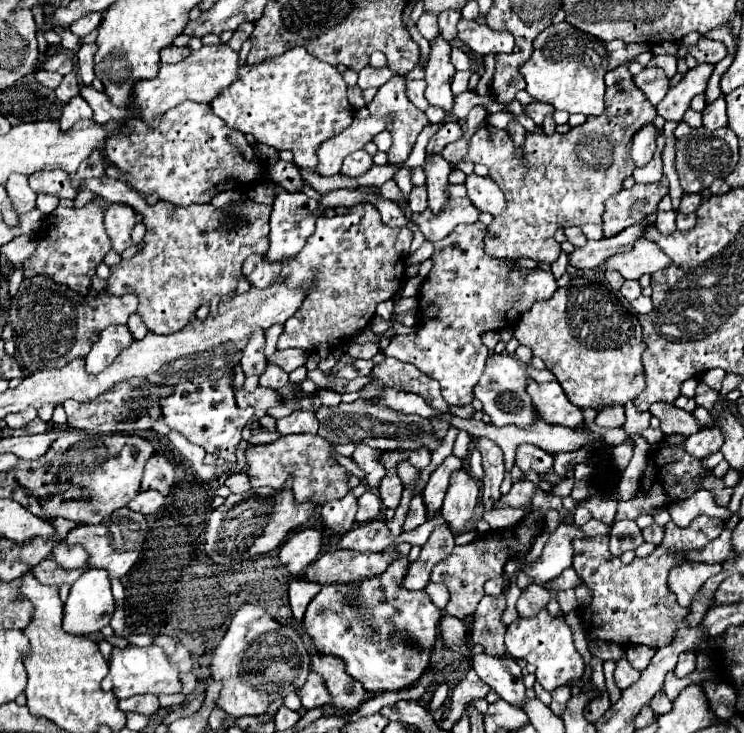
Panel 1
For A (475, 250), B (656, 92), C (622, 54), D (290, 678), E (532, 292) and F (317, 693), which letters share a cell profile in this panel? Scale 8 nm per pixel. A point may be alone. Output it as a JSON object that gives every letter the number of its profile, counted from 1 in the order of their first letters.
{"A":1,"B":2,"C":3,"D":4,"E":1,"F":5}

